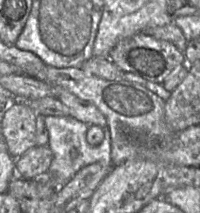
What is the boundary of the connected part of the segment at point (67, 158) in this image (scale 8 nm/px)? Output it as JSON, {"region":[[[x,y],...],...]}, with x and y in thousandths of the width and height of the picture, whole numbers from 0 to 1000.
{"region":[[[350,540],[315,549],[225,545],[220,577],[240,615],[240,685],[265,728],[240,812],[275,873],[320,869],[390,803],[450,770],[500,765],[530,784],[565,779],[555,761],[555,643],[540,592],[520,601],[515,662],[485,685],[455,685],[430,653],[445,587]]]}

